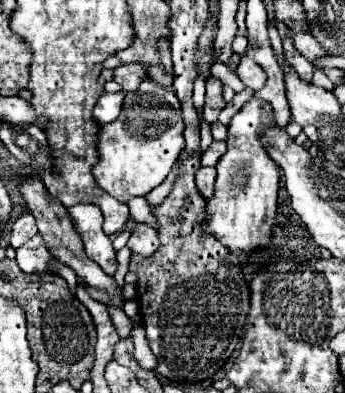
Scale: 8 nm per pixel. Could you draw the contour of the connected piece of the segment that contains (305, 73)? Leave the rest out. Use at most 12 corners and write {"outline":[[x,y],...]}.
{"outline":[[291,35],[285,37],[283,49],[289,67],[307,83],[313,77],[309,63],[293,47]]}

